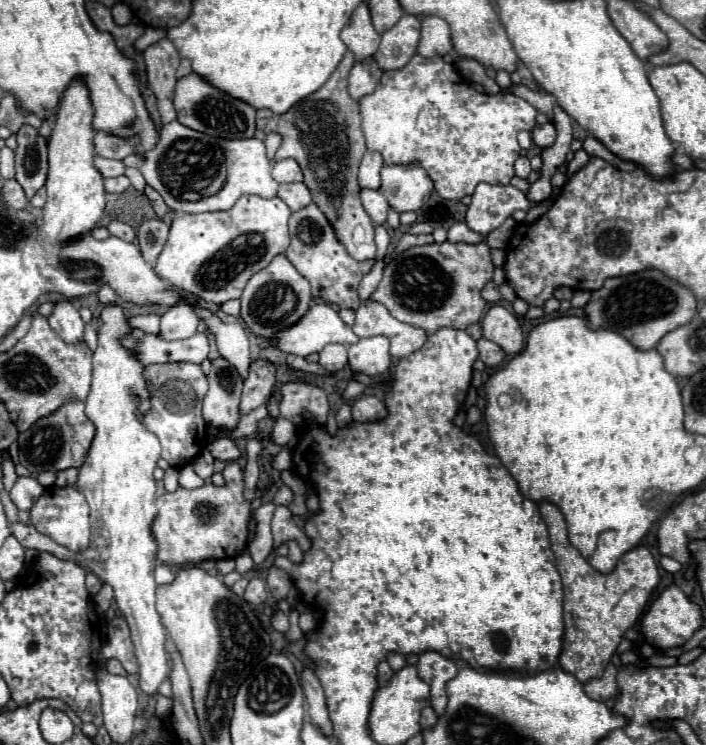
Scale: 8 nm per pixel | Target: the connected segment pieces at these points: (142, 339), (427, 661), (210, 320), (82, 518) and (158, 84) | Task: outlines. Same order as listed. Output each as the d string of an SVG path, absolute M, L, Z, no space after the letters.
M139 329L133 331L123 341L125 347L133 349L143 365L151 363L169 363L169 361L189 361L201 363L209 355L209 335L195 333L193 337L179 341L165 341L157 335L147 335Z
M427 651L419 655L417 663L419 677L431 687L431 707L437 715L443 715L447 709L447 693L445 685L457 675L457 665L453 659L441 657L435 651Z
M197 305L197 313L201 313L201 319L207 323L209 331L215 333L217 349L221 357L227 359L239 371L241 377L247 377L247 369L251 365L247 331L239 323L223 323L209 309L203 309L199 305Z
M47 487L31 509L31 523L39 533L71 551L83 551L89 547L89 505L75 487Z
M161 39L145 49L145 67L147 67L147 81L157 95L157 105L161 113L161 121L169 123L175 119L175 109L171 103L171 95L177 83L177 67L179 67L179 53L169 39Z

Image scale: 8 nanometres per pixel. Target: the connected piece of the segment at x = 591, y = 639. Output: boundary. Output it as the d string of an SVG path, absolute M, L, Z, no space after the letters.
M541 501L539 509L545 525L549 527L551 549L555 553L557 571L563 581L565 631L559 665L567 673L571 673L579 683L587 683L591 677L603 675L603 669L607 667L623 633L631 629L643 613L653 589L659 583L657 563L647 547L637 545L617 561L617 567L611 573L603 575L597 569L593 569L569 543L567 525L559 507L551 501Z

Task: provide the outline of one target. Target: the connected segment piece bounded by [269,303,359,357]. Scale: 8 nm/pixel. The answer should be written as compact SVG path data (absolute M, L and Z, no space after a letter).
M325 303L309 307L305 317L291 327L285 327L271 335L269 343L277 349L293 355L311 355L319 353L329 343L355 343L359 337L347 327L337 311Z

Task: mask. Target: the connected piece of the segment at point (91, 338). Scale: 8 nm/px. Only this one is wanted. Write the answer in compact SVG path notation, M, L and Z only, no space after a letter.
M93 317L93 319L85 325L85 335L83 335L83 339L85 339L85 343L87 343L91 349L97 347L97 327L99 327L99 319L97 319L97 317Z

